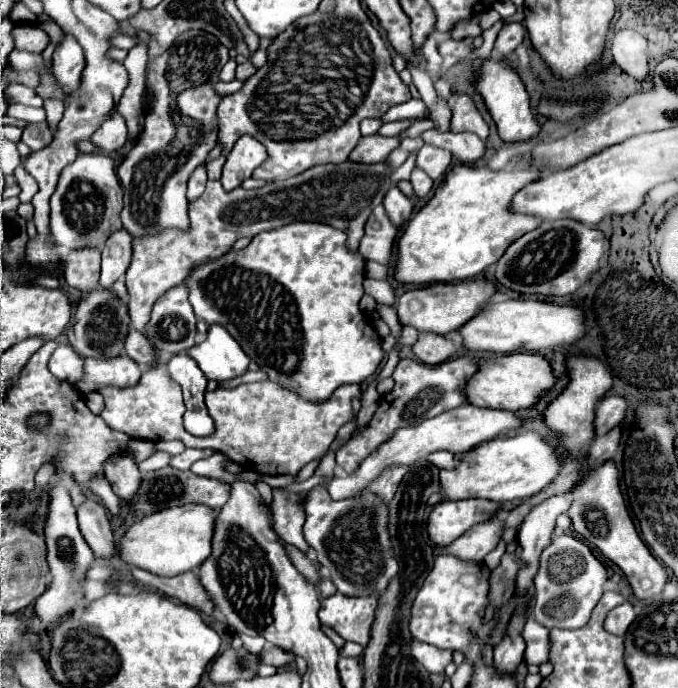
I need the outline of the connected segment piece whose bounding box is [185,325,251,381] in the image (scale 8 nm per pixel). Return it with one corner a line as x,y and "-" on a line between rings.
211,325
207,339
199,345
193,345
185,353
197,361
199,369
205,373
207,379
215,381
239,377
247,371
251,361
221,325

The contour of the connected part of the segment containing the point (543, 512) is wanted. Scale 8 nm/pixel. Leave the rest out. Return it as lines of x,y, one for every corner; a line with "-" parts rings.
563,495
549,497
541,505
537,505
529,517
525,517
523,525
517,533
517,551
515,555
525,563
525,567
519,569
515,579
515,597
527,595
533,589
533,577
539,569
539,555
543,553
545,545
553,539
555,519
569,511
571,501

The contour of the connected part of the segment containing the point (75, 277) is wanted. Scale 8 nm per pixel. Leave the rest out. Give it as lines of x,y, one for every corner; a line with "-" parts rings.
79,249
65,257
65,281
79,289
81,293
89,293
99,285
99,249

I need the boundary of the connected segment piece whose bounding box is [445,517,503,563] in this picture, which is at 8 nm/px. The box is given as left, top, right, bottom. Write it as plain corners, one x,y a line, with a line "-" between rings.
493,517
485,523
479,523
475,527
471,527
465,537
459,537
457,541
453,541
445,553
461,557
463,561
469,563
481,563
483,557
495,549
499,537
503,531
503,521
499,517

